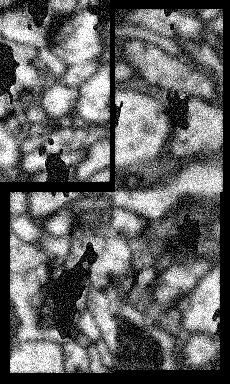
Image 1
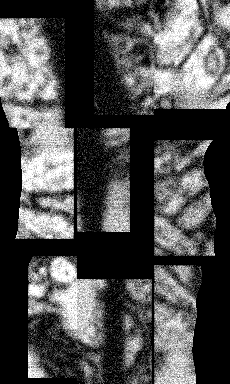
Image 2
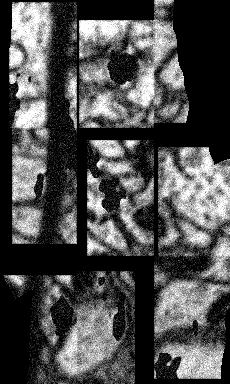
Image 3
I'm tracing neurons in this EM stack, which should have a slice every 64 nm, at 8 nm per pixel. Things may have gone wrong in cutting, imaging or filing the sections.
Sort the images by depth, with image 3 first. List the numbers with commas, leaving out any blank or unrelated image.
3, 2, 1

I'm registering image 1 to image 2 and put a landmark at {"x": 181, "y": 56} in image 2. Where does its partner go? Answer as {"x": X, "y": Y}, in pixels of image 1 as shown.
{"x": 85, "y": 71}

